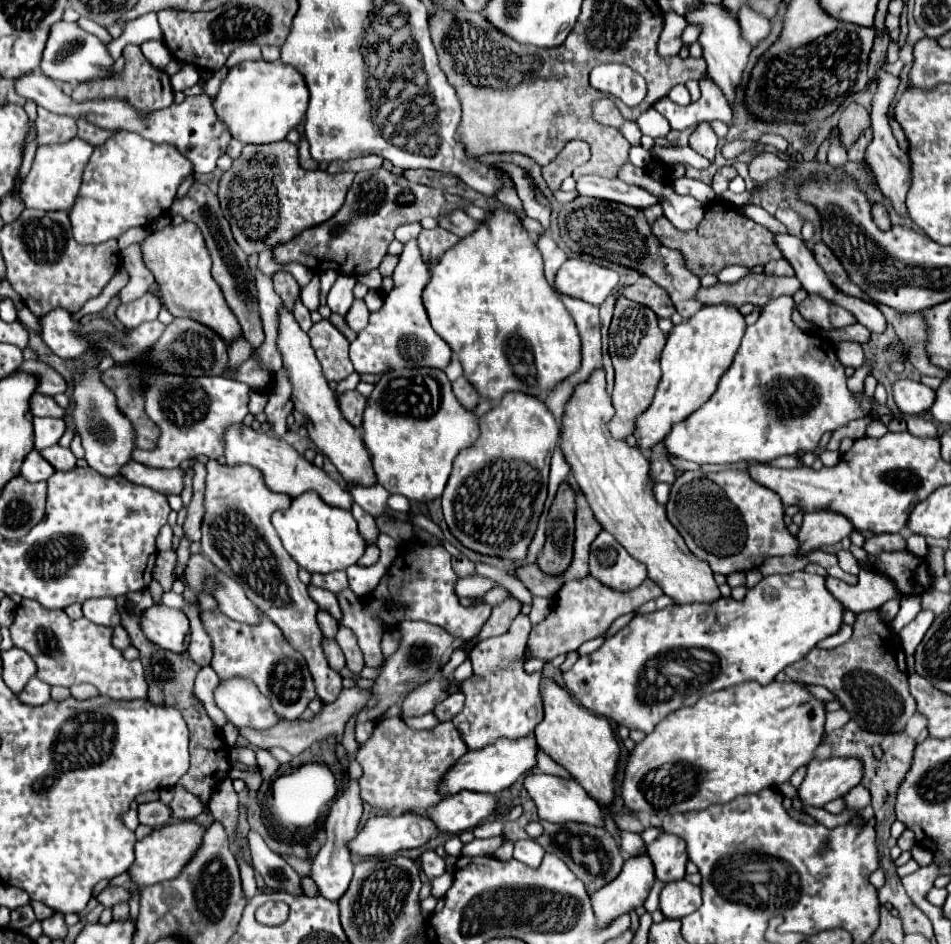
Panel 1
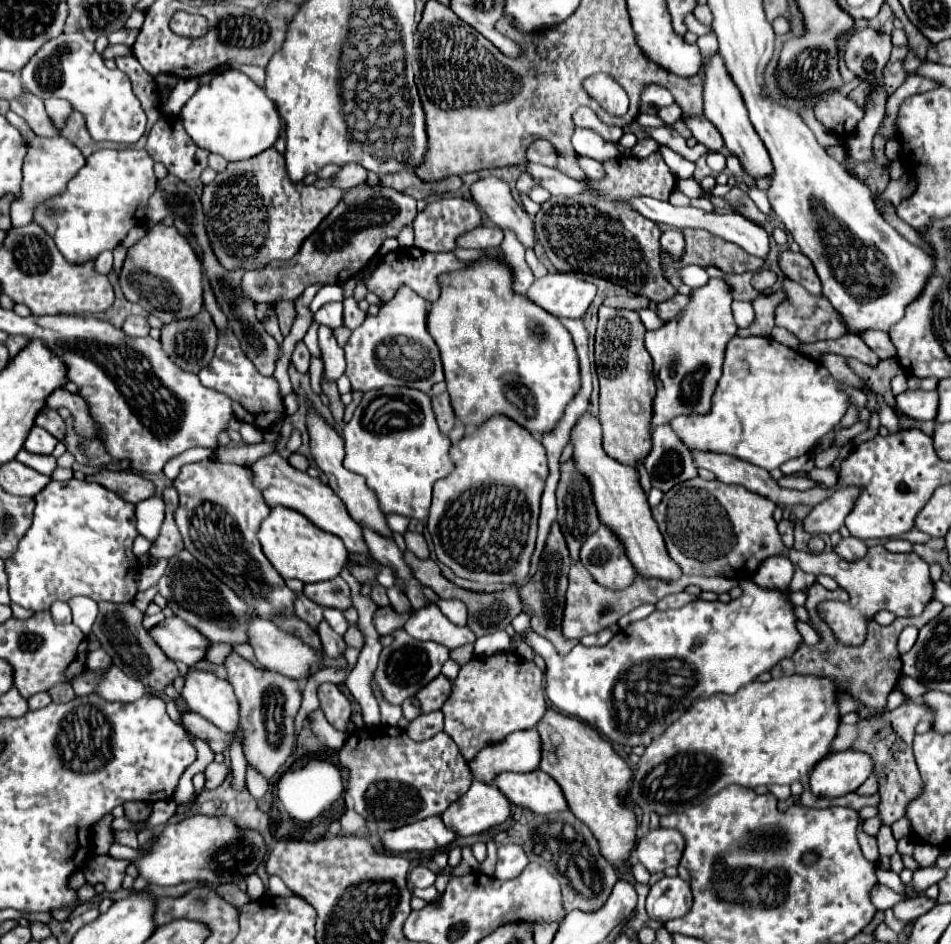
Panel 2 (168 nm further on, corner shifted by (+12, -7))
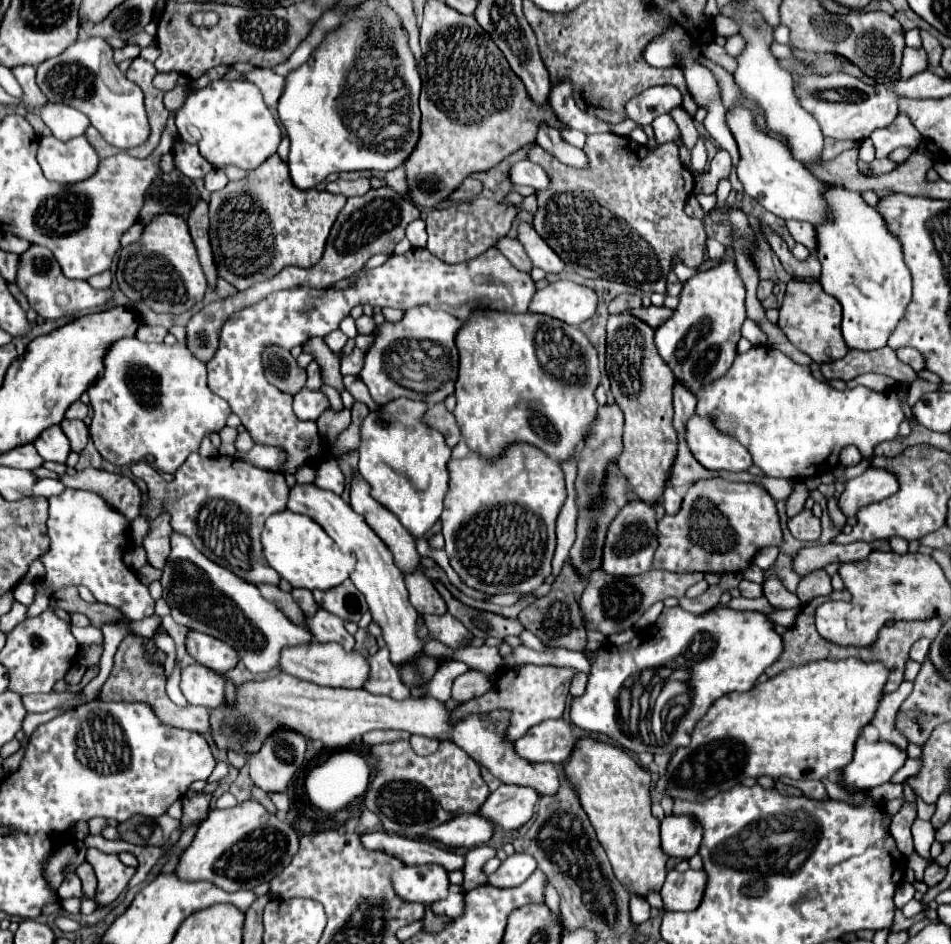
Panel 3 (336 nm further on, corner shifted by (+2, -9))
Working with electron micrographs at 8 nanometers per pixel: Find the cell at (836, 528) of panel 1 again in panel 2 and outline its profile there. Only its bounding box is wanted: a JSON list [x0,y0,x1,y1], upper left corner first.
[803,487,859,535]

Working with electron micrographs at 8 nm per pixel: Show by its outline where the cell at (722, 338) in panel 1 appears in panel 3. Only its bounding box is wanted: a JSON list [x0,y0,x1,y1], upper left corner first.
[655,259,745,393]

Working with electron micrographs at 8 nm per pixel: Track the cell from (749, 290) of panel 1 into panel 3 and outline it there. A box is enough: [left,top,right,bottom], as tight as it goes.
[627,305,673,329]

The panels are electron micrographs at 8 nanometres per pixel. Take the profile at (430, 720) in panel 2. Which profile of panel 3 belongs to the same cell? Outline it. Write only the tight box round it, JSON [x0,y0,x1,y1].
[411,737,439,755]

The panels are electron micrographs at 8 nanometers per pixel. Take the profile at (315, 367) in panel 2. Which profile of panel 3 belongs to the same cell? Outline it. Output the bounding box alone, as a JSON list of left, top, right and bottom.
[317,409,351,443]

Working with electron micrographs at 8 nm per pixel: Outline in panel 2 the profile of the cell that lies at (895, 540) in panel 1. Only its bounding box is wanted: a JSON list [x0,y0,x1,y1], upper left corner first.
[835,537,867,561]

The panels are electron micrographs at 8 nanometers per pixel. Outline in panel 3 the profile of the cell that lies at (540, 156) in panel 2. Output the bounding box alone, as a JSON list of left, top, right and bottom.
[527,133,707,295]

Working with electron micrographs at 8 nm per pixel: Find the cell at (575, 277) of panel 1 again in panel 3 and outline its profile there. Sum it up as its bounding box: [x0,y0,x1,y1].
[529,281,597,325]

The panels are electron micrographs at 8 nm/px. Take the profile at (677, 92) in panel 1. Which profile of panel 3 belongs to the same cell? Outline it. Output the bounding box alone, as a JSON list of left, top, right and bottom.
[625,85,681,127]

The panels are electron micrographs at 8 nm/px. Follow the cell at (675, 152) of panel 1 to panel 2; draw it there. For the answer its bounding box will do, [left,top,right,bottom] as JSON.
[573,129,627,163]

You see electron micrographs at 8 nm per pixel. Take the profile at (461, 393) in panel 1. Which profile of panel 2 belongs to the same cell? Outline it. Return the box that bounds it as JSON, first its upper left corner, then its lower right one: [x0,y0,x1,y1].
[431,393,457,433]

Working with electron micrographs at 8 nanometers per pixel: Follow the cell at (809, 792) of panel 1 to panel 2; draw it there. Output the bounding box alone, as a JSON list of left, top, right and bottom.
[809,751,871,799]

